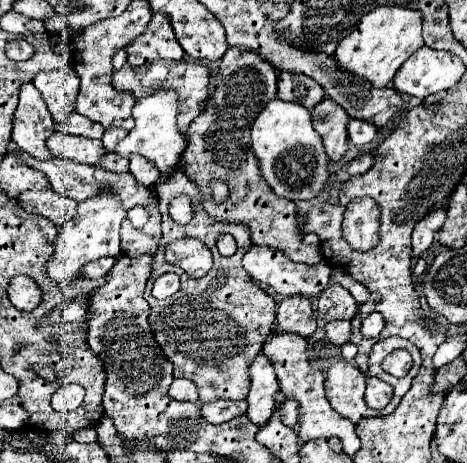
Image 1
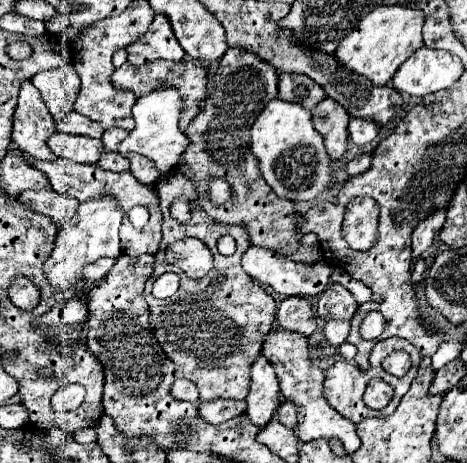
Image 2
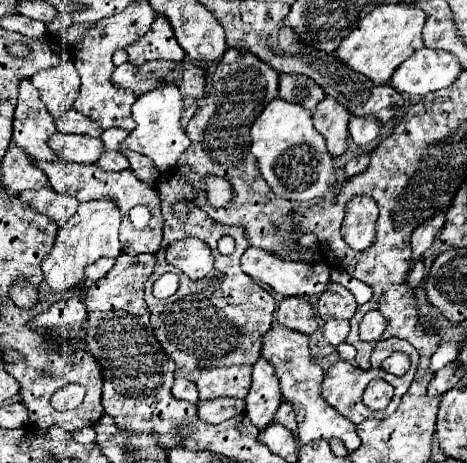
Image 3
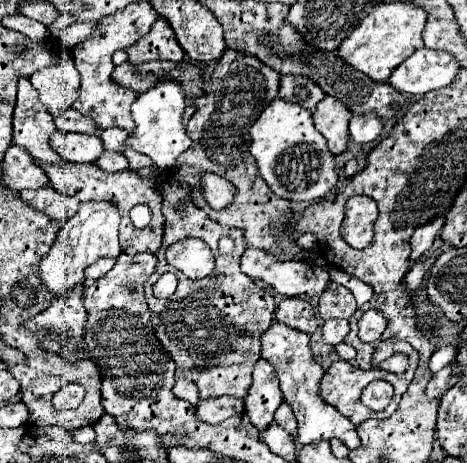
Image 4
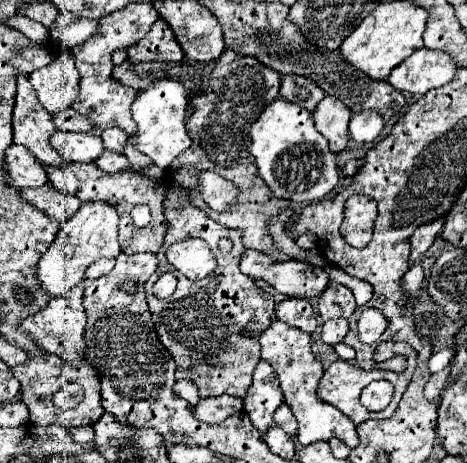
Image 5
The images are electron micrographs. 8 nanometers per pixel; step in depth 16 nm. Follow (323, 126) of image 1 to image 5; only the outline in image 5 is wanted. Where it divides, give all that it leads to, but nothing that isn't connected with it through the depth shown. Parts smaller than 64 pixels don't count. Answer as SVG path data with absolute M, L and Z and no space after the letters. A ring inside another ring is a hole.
M326 96L314 110L314 124L326 136L332 152L342 152L348 142L348 122L352 118L352 110L344 106L340 100Z

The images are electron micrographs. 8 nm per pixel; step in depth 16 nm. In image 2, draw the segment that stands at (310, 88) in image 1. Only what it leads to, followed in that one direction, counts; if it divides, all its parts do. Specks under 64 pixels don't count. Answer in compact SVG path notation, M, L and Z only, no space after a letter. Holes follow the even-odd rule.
M282 72L278 76L278 98L286 102L298 102L304 108L312 110L320 100L324 100L324 90L312 78L304 74Z

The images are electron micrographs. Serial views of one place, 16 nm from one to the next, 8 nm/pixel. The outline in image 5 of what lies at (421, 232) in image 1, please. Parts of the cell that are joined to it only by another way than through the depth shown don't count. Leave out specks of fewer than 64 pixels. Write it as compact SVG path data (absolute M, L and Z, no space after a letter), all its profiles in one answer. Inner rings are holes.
M444 216L432 220L430 224L424 224L424 226L416 228L416 232L414 232L412 238L410 238L410 244L412 244L410 264L418 262L418 260L420 260L420 254L424 254L424 252L432 246L432 242L434 242L434 238L440 234L442 226L444 226Z

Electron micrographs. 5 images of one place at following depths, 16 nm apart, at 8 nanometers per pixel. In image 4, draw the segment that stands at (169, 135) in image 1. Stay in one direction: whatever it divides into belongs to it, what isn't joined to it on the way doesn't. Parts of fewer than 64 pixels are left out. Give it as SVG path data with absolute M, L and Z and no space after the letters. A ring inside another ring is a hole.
M158 80L154 88L140 94L136 102L132 104L132 118L136 122L136 130L126 138L124 146L134 148L140 154L146 154L154 160L154 164L166 172L174 166L176 158L190 146L190 138L186 136L186 130L182 126L182 114L184 114L184 94L182 86L178 82L170 80Z

